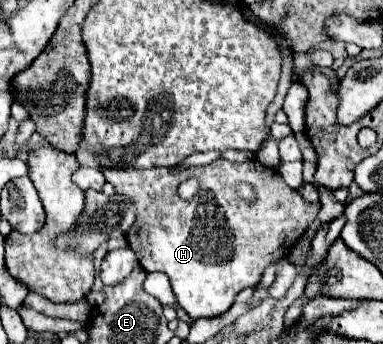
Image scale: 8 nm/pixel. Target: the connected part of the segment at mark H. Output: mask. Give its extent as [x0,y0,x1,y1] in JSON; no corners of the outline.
[102,160,320,320]

